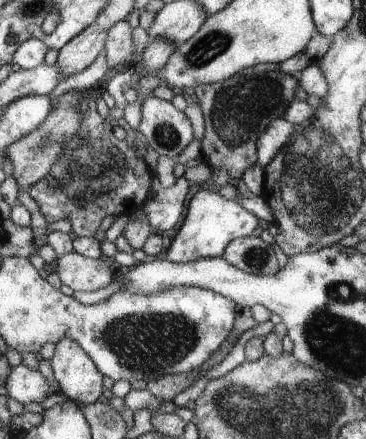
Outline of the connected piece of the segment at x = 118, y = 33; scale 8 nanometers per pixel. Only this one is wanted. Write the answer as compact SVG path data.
M127 21L117 22L115 26L111 26L109 29L107 40L105 43L106 61L109 70L121 70L127 67L129 64L134 65L134 55L133 55L133 36L131 35L132 28Z

